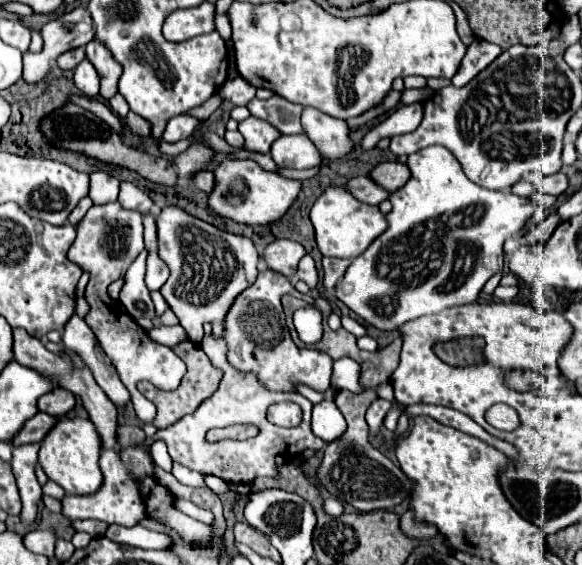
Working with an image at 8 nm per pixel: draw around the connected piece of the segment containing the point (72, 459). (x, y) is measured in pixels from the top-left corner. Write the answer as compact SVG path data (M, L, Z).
M62 416L52 426L52 430L40 442L38 464L50 480L60 484L68 494L92 494L102 484L102 472L98 468L100 440L94 434L94 424L86 418Z

